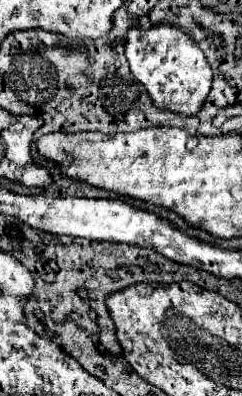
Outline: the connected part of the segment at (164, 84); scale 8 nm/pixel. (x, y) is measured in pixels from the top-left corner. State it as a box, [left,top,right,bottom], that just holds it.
[126,25,212,115]

